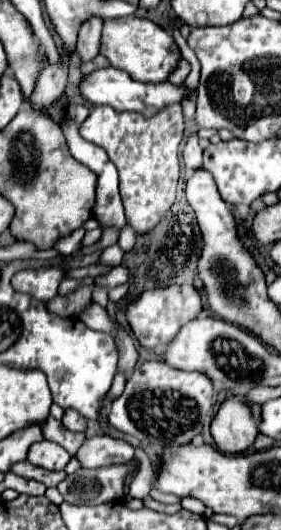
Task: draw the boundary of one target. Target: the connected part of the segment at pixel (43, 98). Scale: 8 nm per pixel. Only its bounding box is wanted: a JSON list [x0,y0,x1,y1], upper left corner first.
[24,59,68,109]

